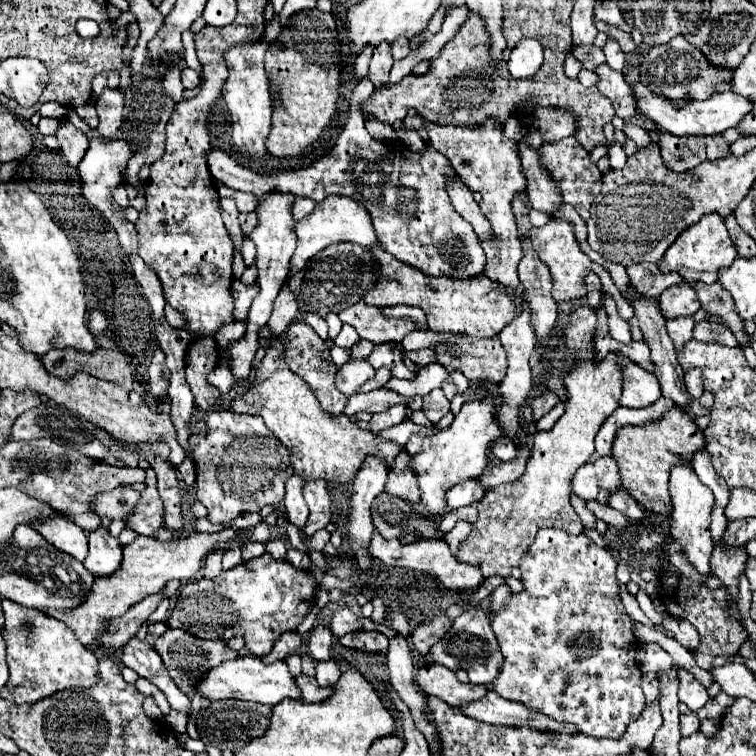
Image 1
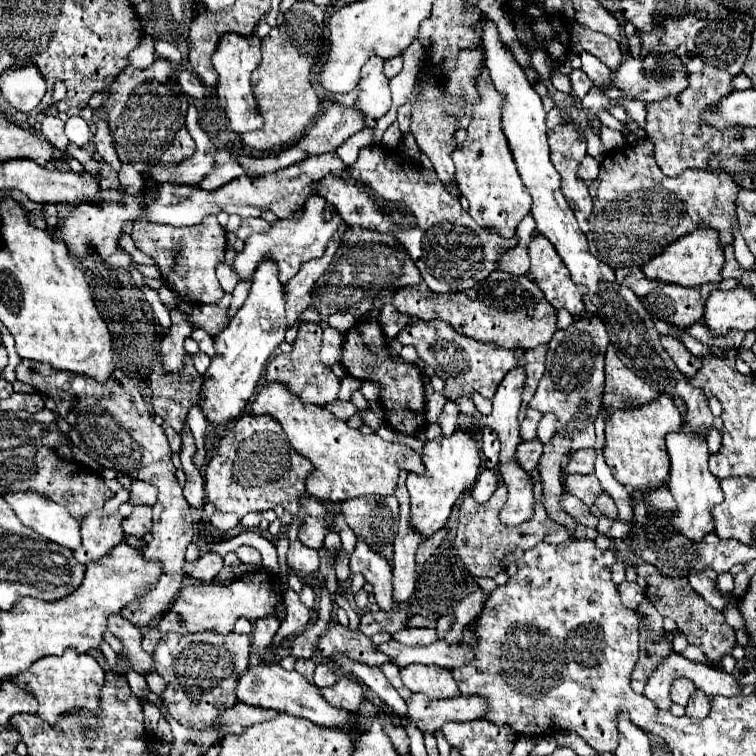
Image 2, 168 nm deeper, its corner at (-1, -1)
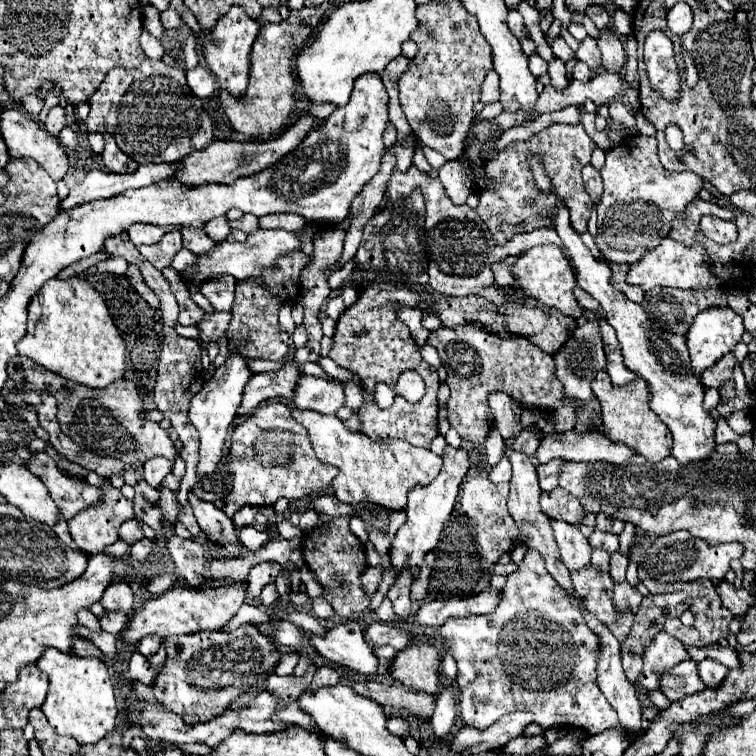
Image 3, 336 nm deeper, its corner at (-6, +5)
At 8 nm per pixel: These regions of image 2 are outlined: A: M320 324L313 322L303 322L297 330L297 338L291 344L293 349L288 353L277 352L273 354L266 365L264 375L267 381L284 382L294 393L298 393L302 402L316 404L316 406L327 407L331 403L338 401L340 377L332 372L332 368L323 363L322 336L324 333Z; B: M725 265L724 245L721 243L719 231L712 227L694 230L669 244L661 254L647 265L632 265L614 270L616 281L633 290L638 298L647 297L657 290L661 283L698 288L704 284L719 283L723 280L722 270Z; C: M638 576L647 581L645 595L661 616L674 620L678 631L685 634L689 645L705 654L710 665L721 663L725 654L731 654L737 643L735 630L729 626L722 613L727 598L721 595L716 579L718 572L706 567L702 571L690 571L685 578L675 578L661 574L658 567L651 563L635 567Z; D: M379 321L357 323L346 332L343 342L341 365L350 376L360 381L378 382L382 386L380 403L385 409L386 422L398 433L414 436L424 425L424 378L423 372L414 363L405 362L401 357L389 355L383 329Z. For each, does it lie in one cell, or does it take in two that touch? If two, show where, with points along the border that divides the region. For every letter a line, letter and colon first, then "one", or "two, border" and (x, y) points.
A: one
B: two, border (642, 267), (642, 271), (648, 278), (658, 279), (662, 282)
C: two, border (686, 577), (688, 583), (710, 605), (721, 611)
D: one

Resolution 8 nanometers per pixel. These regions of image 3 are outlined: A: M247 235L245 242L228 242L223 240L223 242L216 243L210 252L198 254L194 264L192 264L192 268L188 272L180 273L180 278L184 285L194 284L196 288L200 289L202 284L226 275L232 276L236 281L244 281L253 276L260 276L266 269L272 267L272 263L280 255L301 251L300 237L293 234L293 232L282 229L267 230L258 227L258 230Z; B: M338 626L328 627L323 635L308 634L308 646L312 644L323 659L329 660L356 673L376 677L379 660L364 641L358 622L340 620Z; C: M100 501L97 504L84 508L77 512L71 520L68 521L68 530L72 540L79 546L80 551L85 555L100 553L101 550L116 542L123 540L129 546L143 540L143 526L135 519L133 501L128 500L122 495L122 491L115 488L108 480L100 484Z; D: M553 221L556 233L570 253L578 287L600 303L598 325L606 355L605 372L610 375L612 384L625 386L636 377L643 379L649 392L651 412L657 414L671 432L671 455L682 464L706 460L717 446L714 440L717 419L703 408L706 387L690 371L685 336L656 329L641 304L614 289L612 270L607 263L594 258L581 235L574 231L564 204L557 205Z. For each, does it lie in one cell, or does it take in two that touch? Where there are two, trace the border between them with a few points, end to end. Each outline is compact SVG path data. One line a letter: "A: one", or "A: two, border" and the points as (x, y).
A: one
B: one
C: two, border (134, 519), (128, 519), (119, 526), (119, 539)
D: two, border (602, 315), (615, 332), (623, 365), (637, 376)

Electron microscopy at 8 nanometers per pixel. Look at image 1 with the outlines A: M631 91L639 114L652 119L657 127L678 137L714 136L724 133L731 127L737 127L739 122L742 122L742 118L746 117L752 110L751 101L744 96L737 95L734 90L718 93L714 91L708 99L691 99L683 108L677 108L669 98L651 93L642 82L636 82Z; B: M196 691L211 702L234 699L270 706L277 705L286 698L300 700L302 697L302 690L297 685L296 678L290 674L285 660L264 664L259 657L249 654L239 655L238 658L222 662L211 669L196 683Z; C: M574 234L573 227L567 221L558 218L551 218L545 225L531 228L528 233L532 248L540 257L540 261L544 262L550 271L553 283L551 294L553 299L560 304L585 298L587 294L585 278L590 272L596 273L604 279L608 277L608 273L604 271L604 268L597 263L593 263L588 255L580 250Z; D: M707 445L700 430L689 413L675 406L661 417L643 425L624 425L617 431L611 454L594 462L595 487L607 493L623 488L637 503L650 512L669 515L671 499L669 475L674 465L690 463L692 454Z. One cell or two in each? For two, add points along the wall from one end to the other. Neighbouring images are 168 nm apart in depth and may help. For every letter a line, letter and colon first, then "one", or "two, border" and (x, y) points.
A: one
B: one
C: one
D: two, border (611, 454), (617, 465), (622, 487)

